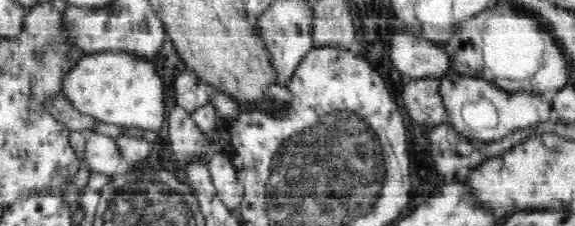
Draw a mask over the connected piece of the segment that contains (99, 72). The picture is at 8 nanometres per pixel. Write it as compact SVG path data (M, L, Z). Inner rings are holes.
M123 50L95 52L81 57L81 60L70 69L69 75L62 85L62 94L69 99L79 112L89 114L107 124L119 124L131 131L131 126L137 126L137 131L158 132L165 122L165 102L163 101L163 80L155 69L155 62L145 62Z

